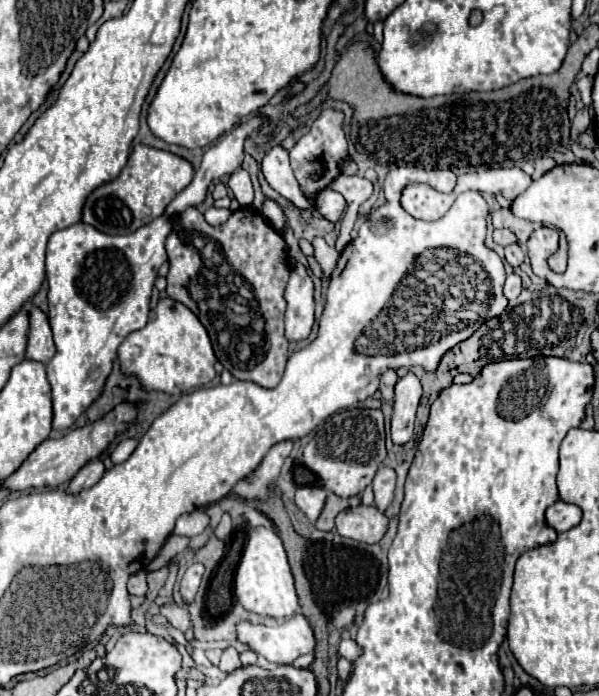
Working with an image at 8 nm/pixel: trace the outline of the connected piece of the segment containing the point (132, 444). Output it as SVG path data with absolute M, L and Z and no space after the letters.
M124 439L124 441L120 441L118 447L116 447L114 453L112 453L112 461L114 461L114 463L126 461L126 459L132 455L132 451L136 449L136 445L138 445L138 439Z

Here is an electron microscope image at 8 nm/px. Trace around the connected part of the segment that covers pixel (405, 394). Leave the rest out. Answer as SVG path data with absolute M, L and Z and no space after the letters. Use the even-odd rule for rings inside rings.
M414 373L404 375L396 383L394 395L394 413L392 413L392 441L396 445L404 445L414 437L414 419L420 403L422 385Z

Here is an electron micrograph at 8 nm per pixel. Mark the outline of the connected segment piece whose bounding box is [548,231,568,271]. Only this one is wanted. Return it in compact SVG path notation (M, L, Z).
M559 231L560 249L548 259L548 265L552 271L564 271L566 269L566 261L568 261L568 245L566 245L566 237L563 232Z

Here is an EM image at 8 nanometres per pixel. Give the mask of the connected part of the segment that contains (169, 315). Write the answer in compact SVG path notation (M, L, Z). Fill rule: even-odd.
M170 297L158 301L158 305L150 311L150 319L144 329L130 333L122 341L118 347L118 361L122 373L136 377L144 391L182 395L194 387L210 383L216 377L216 357L206 329L198 317L186 309L186 305L178 305L178 301L172 301Z

